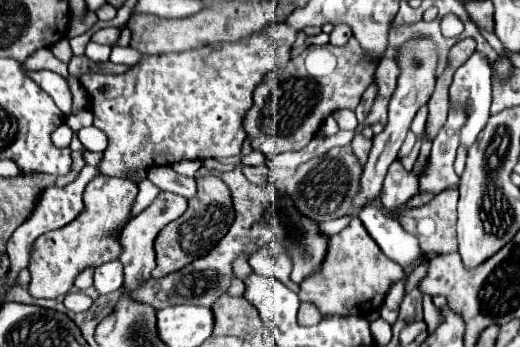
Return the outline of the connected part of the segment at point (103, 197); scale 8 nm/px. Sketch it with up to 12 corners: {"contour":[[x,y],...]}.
{"contour":[[99,175],[73,223],[41,235],[33,297],[121,255],[137,185]]}

